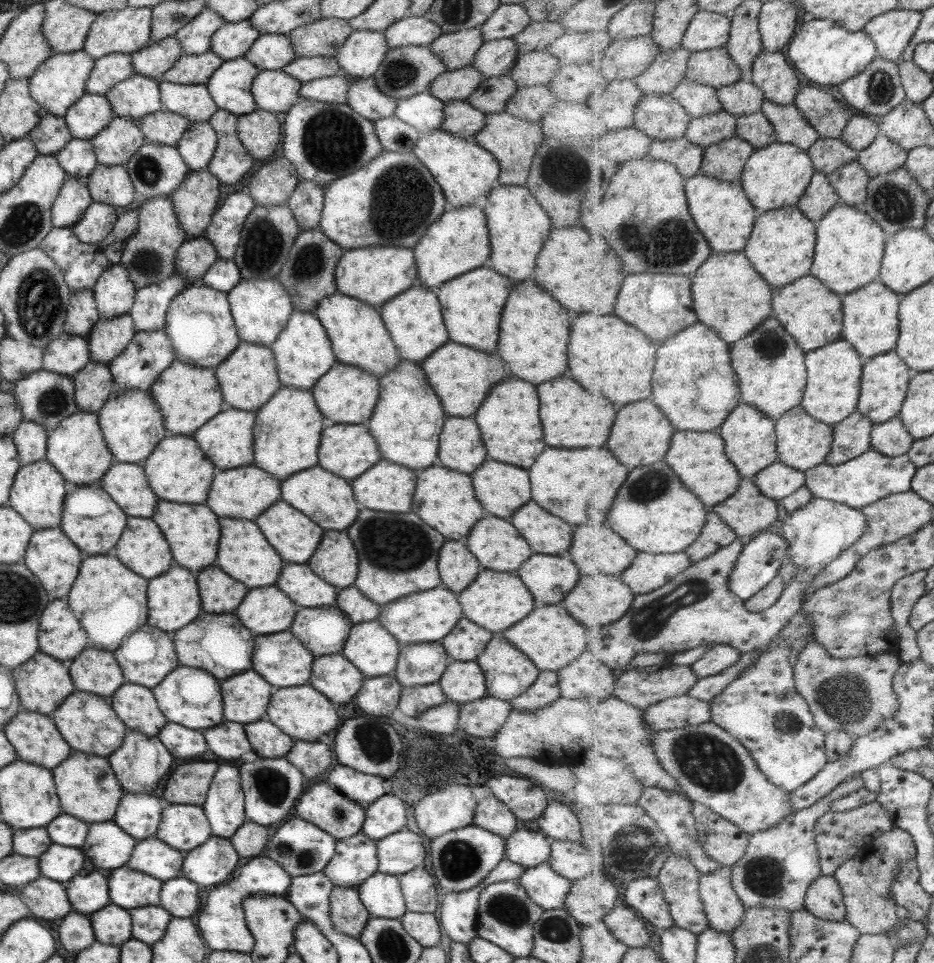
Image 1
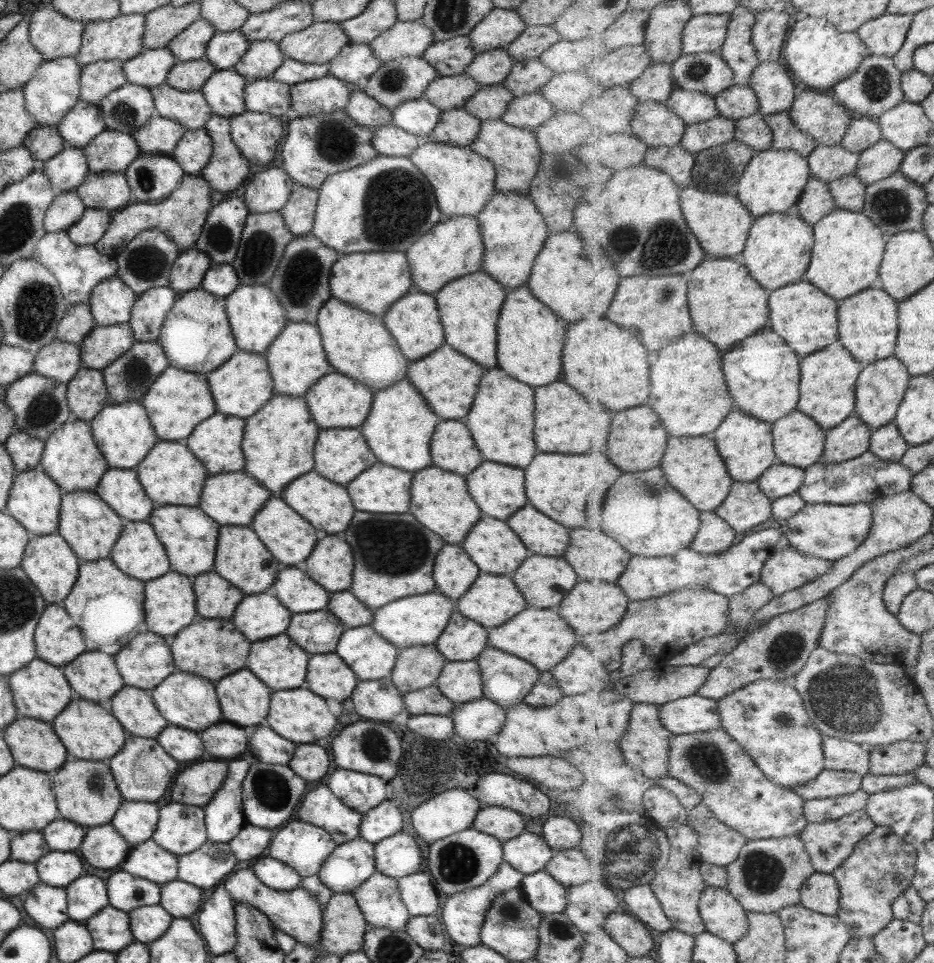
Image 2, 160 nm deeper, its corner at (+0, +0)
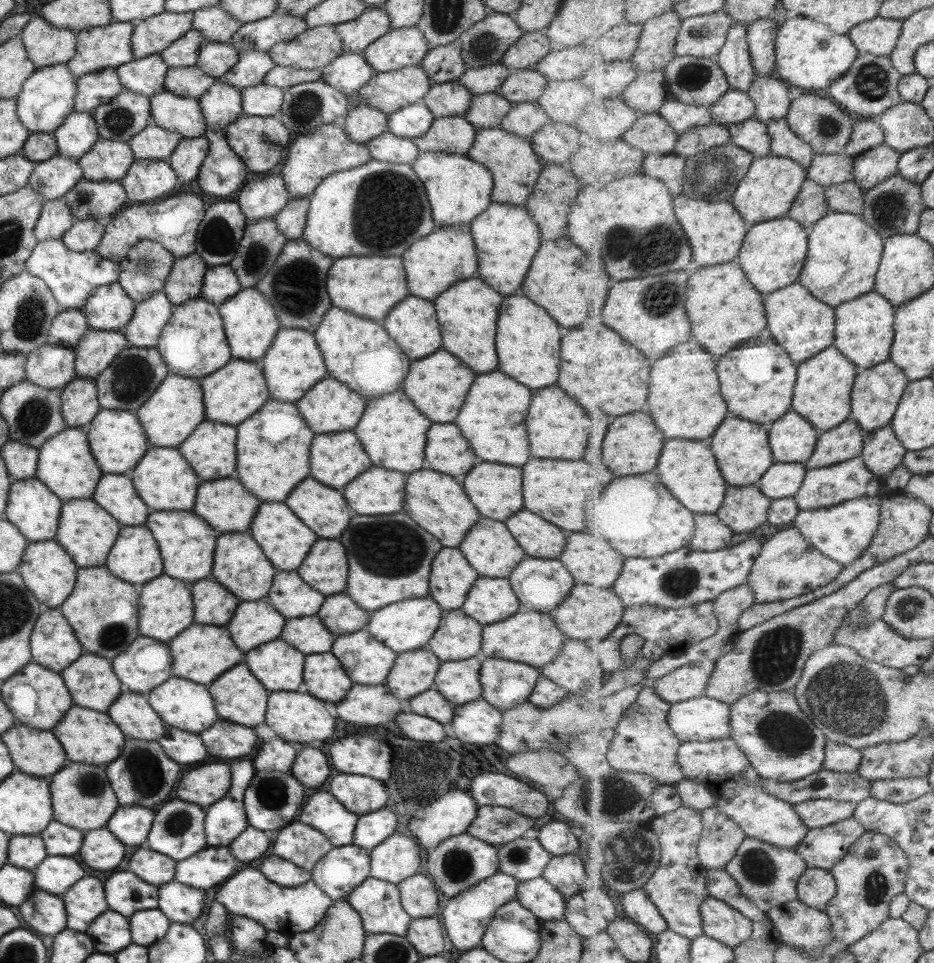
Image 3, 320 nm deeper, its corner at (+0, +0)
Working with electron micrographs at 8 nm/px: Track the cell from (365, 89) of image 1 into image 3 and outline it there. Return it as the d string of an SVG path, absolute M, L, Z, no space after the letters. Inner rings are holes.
M363 104L349 110L341 124L347 139L357 144L365 144L388 131L385 114Z

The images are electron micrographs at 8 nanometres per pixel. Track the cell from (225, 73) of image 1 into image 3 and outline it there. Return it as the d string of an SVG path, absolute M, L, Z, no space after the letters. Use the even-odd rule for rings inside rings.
M216 80L198 99L205 130L224 129L241 114L240 91Z

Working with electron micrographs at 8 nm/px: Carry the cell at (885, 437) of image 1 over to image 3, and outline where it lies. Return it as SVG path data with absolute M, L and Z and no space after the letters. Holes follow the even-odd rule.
M891 425L864 434L862 457L877 476L891 474L904 462L908 452Z

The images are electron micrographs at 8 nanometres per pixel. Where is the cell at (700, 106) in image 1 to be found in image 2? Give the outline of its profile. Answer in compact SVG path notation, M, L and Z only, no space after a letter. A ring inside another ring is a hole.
M677 88L665 103L677 113L685 125L703 123L720 116L713 96L703 92Z

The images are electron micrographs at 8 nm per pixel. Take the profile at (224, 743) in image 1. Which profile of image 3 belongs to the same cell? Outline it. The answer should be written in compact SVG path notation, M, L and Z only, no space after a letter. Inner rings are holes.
M222 719L215 720L210 728L199 734L199 738L209 756L239 758L257 748L257 738L251 728L243 728L241 724L229 724Z

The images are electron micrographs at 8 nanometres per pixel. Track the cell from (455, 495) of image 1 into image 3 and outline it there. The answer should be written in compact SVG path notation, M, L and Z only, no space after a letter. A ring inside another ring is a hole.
M417 470L411 472L405 480L405 496L403 496L403 512L425 532L435 536L441 546L457 548L463 540L465 532L475 524L477 512L463 494L461 486L443 474L433 470Z

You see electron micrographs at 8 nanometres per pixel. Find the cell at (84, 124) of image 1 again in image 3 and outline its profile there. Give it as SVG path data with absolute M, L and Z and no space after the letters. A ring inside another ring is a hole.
M71 112L52 136L57 144L56 154L73 160L83 156L98 140L97 127L87 113Z

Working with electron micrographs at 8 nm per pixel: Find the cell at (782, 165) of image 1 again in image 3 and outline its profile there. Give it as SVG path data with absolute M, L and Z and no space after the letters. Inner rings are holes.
M773 154L756 157L748 175L740 182L731 202L736 205L741 216L744 216L750 229L760 222L787 216L807 179L808 170L796 160Z

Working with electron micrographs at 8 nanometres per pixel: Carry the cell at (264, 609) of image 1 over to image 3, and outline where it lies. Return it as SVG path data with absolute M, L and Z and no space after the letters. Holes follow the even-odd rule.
M265 598L257 601L241 601L225 627L228 636L243 654L280 635L283 620L279 613L267 604Z

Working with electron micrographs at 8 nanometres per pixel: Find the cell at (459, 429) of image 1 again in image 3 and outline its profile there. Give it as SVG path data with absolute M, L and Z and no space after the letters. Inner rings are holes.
M433 424L427 430L425 462L435 472L461 476L467 474L473 466L473 452L469 444L459 436L457 426Z

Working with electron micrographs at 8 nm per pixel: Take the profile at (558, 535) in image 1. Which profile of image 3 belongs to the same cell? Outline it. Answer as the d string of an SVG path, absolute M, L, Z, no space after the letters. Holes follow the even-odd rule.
M527 510L509 516L503 524L527 557L558 558L565 546L565 538L559 528Z

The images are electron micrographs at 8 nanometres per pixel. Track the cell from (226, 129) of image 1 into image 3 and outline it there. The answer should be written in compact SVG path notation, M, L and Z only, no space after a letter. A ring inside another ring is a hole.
M207 129L203 136L207 140L208 150L199 166L195 182L203 194L227 196L244 184L246 167L229 149L225 141L224 129Z

